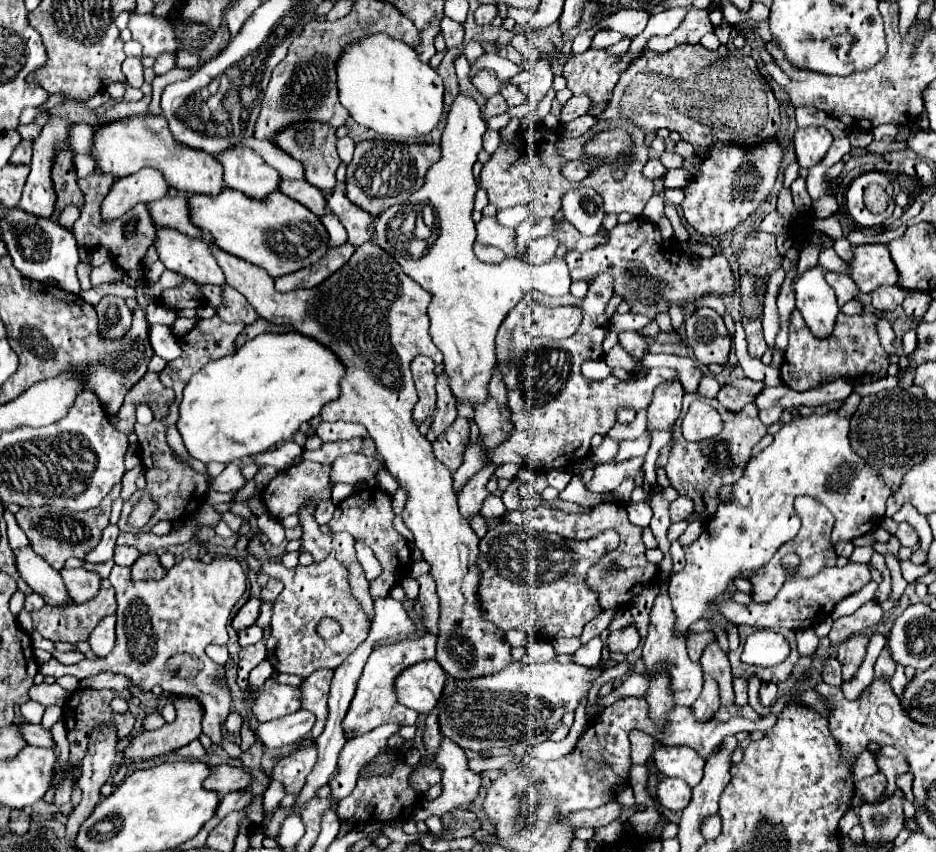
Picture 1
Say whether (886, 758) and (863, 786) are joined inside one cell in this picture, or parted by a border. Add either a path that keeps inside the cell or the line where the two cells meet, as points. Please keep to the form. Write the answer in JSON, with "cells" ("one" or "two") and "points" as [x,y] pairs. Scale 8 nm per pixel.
{"cells":"two","points":[[873,805],[878,799],[882,799],[884,793],[886,793],[887,778],[880,771]]}

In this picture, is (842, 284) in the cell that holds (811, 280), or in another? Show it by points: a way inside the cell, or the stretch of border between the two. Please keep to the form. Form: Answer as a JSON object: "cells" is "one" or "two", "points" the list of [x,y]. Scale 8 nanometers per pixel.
{"cells":"two","points":[[825,272],[824,277],[826,283],[833,289],[833,292],[835,292],[838,305],[840,306]]}

